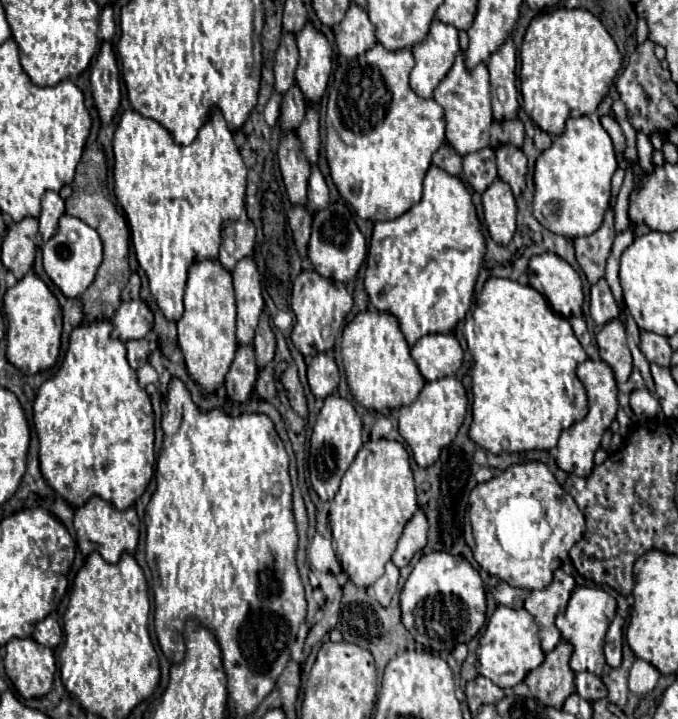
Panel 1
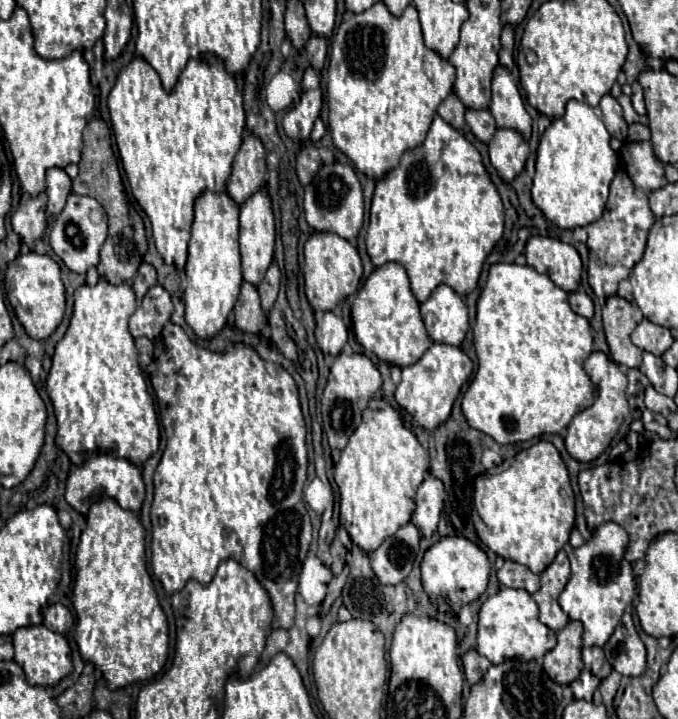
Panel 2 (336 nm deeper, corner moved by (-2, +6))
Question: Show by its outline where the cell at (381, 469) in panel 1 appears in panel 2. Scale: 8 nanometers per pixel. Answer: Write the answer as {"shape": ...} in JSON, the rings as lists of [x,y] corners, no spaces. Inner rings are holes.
{"shape":[[[390,404],[368,406],[362,416],[362,424],[350,436],[348,446],[342,450],[342,456],[334,466],[334,482],[340,490],[340,526],[346,528],[352,542],[360,546],[364,552],[372,554],[382,544],[382,540],[386,540],[386,536],[394,536],[394,532],[402,528],[402,524],[408,524],[416,508],[414,498],[418,486],[422,484],[426,472],[428,452],[420,446],[416,436],[404,426],[400,414]]]}

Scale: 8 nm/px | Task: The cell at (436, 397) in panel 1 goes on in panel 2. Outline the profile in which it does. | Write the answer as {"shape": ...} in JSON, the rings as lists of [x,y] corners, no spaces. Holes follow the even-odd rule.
{"shape":[[[434,342],[416,364],[402,368],[402,380],[396,388],[394,398],[400,408],[410,414],[414,426],[420,426],[424,430],[436,430],[450,418],[454,400],[458,398],[462,384],[472,376],[472,370],[472,360],[460,348]]]}

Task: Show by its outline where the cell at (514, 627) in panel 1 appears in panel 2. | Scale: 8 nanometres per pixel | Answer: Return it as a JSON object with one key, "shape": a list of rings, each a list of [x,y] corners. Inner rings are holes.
{"shape":[[[500,588],[498,594],[490,596],[482,608],[480,608],[480,620],[478,620],[478,646],[476,650],[486,656],[492,664],[502,664],[510,658],[522,658],[522,660],[538,660],[548,650],[552,650],[556,644],[556,634],[544,626],[538,620],[538,604],[532,600],[532,596],[526,590],[512,590],[512,588]]]}

